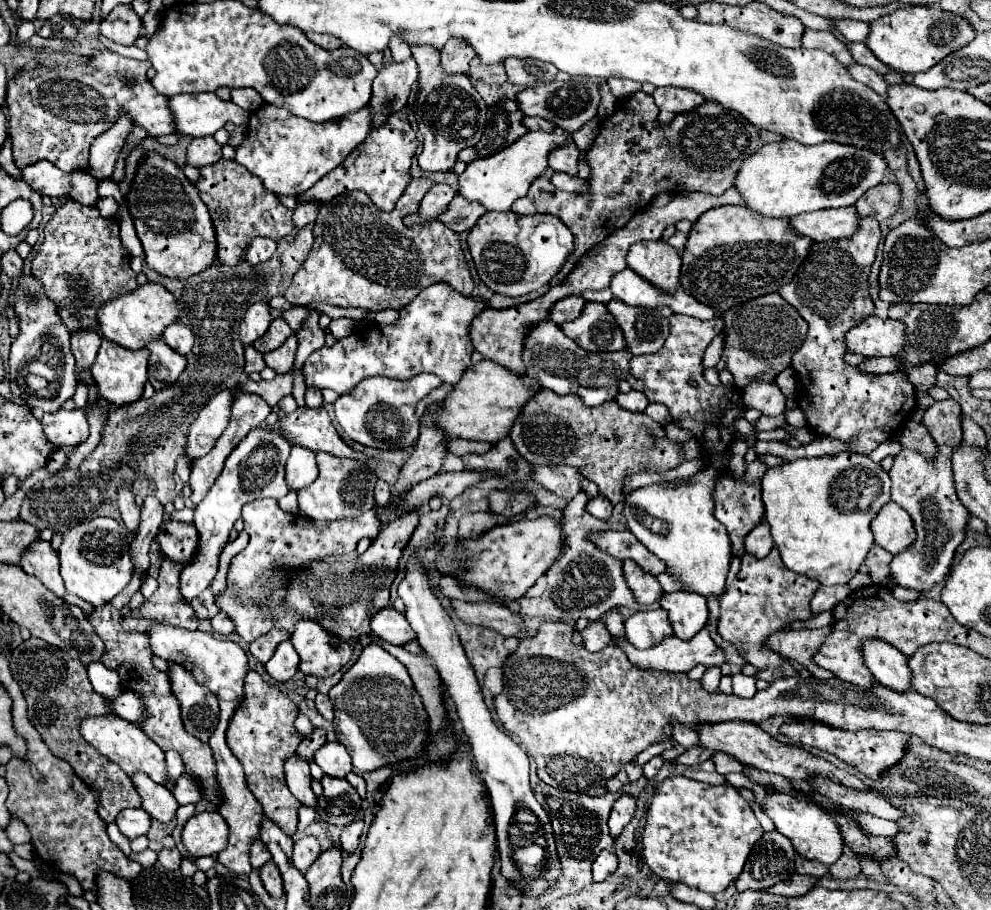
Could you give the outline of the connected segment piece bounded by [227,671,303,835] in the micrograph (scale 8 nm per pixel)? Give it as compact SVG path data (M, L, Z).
M249 671L245 677L245 701L235 711L227 729L227 745L245 769L249 791L261 803L263 813L267 813L267 817L275 821L287 835L297 831L297 809L301 807L299 799L289 791L283 777L285 759L295 753L303 739L293 725L297 715L297 705L289 695L265 683L255 671Z

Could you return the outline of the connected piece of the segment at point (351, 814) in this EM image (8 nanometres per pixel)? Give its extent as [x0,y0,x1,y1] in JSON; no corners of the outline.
[319,777,361,825]

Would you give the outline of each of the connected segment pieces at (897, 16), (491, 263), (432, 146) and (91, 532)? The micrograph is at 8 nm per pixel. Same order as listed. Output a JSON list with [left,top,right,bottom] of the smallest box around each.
[[865,7,975,75],[467,211,573,295],[411,45,487,173],[57,517,131,607]]

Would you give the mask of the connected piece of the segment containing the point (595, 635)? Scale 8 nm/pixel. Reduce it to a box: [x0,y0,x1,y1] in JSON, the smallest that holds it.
[583,621,611,653]

